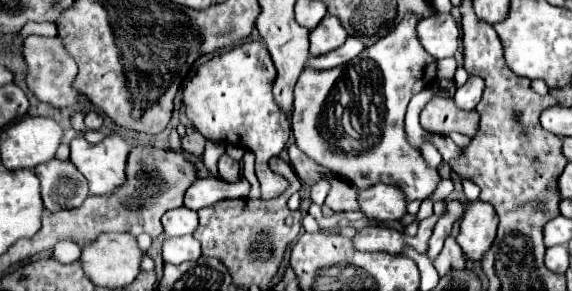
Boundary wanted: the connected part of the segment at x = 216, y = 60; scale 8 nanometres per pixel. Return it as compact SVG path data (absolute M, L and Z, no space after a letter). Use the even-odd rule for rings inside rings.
M260 40L246 42L204 62L184 86L182 96L188 120L206 140L232 144L256 154L256 174L264 200L276 198L276 194L282 194L288 184L268 168L268 160L278 156L290 138L290 122L280 114L272 93L276 74L264 43Z

